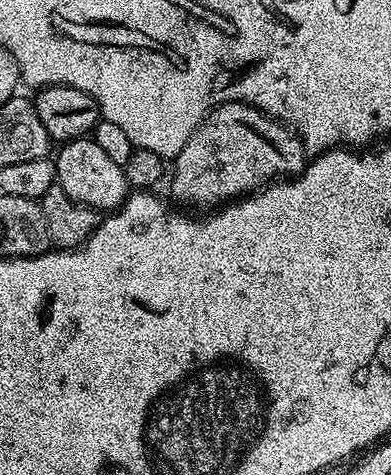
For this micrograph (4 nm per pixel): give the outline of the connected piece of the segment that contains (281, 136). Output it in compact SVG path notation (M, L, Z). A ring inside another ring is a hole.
M229 101L209 110L172 162L172 200L182 201L177 202L182 206L198 205L201 211L220 207L278 179L296 177L304 173L306 164L303 143L289 126L251 105Z

